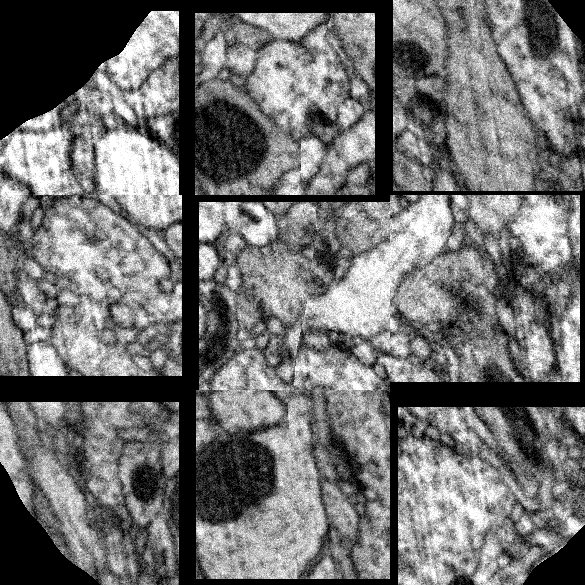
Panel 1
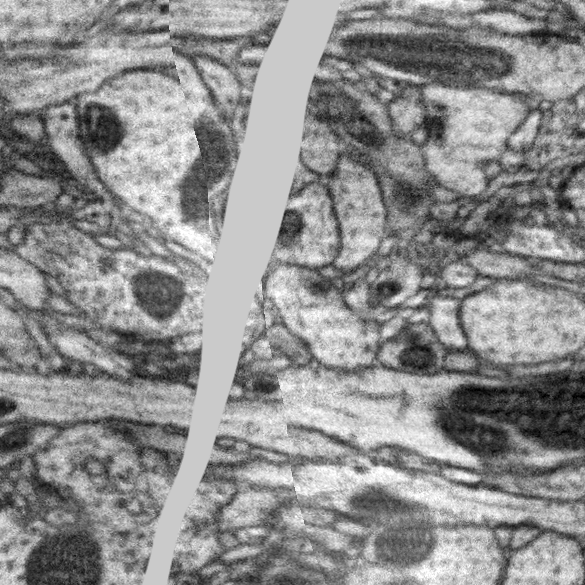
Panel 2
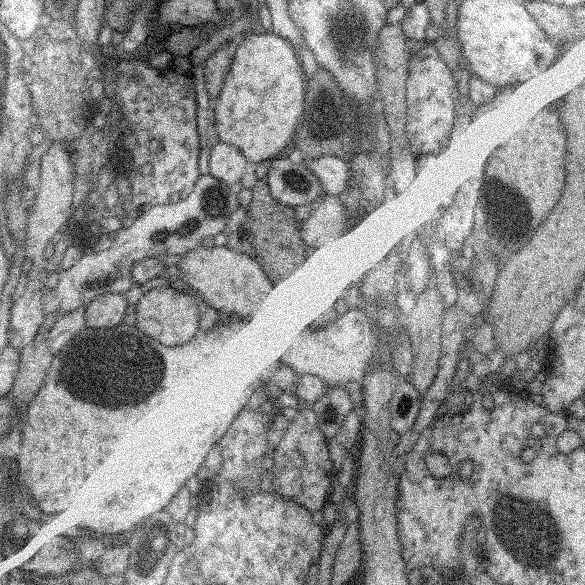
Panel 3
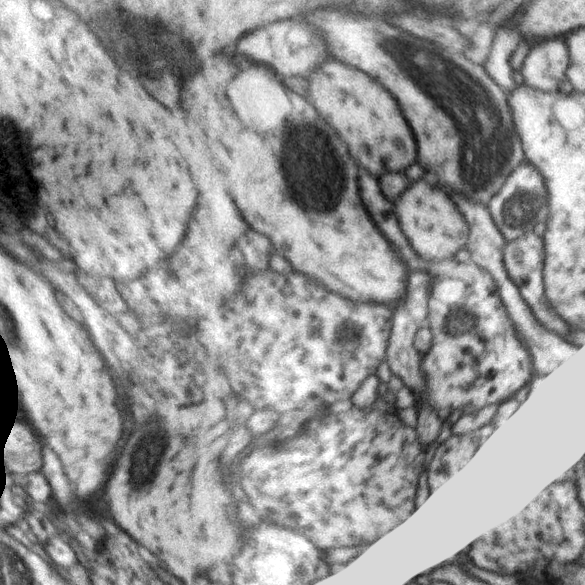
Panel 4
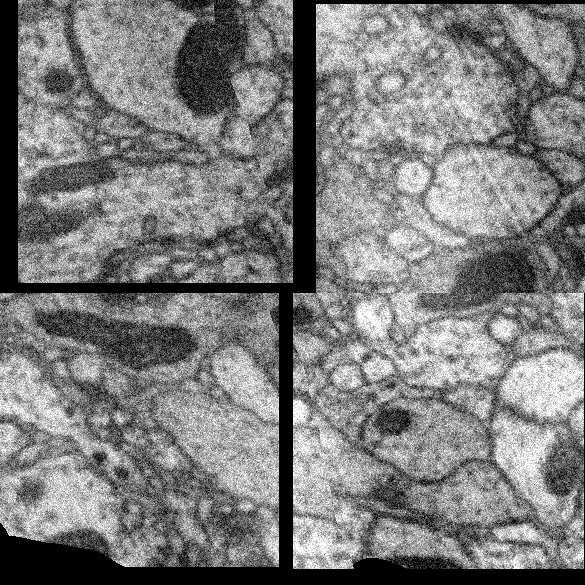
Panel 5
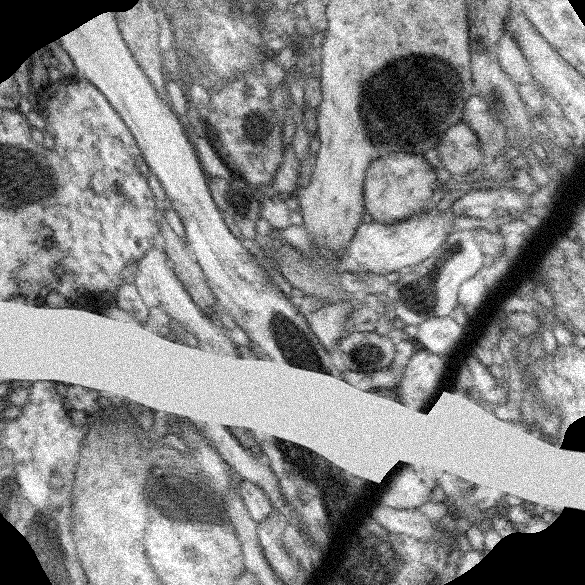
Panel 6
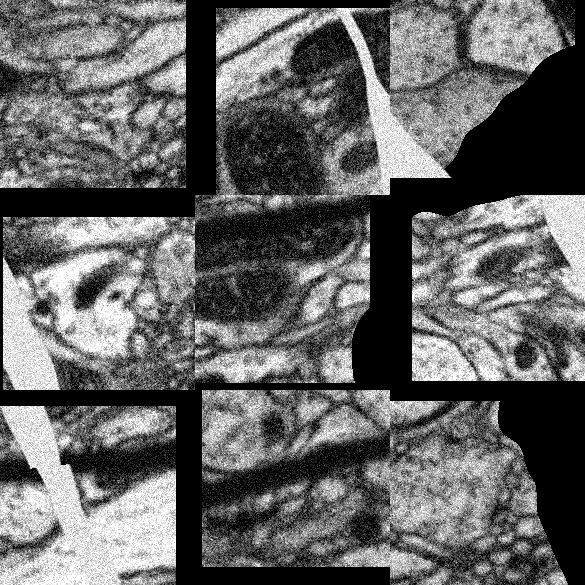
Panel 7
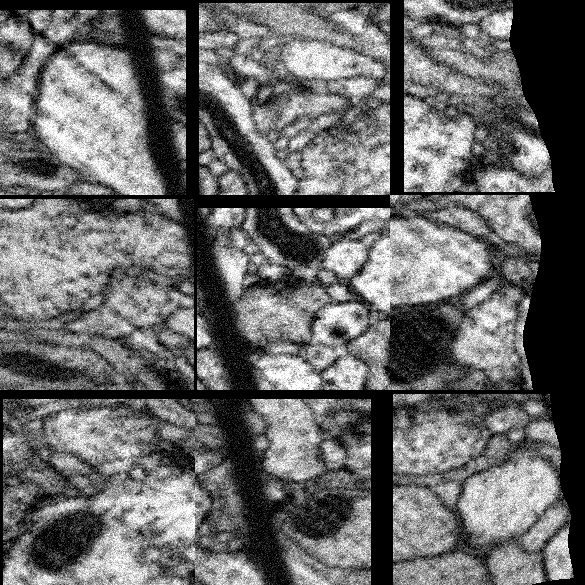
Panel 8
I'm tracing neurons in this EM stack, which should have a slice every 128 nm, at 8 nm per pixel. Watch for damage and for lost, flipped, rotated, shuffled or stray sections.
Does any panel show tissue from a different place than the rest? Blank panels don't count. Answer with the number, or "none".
4

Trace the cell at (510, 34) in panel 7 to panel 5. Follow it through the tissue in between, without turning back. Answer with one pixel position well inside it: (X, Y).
(548, 387)

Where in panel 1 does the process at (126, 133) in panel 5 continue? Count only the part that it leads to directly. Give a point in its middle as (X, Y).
(342, 514)

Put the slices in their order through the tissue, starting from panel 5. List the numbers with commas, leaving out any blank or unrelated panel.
5, 1, 8, 3, 6, 2, 7

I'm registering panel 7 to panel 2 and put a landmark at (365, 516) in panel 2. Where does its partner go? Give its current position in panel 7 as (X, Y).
(319, 71)

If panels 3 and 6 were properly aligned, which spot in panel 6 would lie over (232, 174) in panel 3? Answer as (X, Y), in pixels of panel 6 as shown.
(427, 330)

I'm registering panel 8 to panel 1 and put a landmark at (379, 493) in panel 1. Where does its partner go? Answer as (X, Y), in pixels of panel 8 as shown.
(64, 214)

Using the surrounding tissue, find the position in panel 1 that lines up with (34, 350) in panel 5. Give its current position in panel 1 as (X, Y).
(553, 411)

